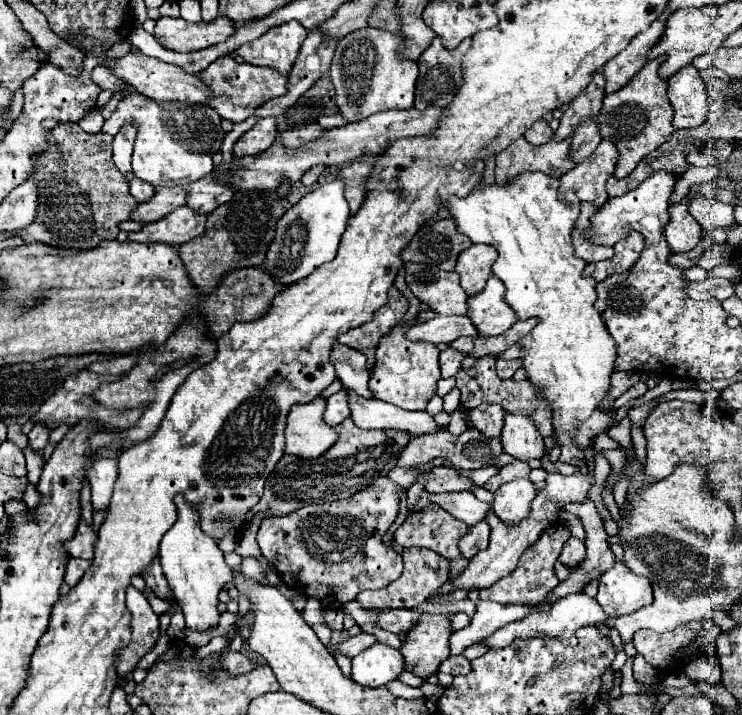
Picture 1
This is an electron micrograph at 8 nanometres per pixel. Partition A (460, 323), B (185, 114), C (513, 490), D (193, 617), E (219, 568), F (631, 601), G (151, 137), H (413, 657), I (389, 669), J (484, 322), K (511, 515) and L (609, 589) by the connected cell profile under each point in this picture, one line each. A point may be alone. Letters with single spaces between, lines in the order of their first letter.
A
B G
C K
D E
F L
H
I
J

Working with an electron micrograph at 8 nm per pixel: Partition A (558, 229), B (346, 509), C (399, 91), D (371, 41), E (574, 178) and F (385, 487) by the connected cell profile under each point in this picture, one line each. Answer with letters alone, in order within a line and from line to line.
A
B F
C D
E

